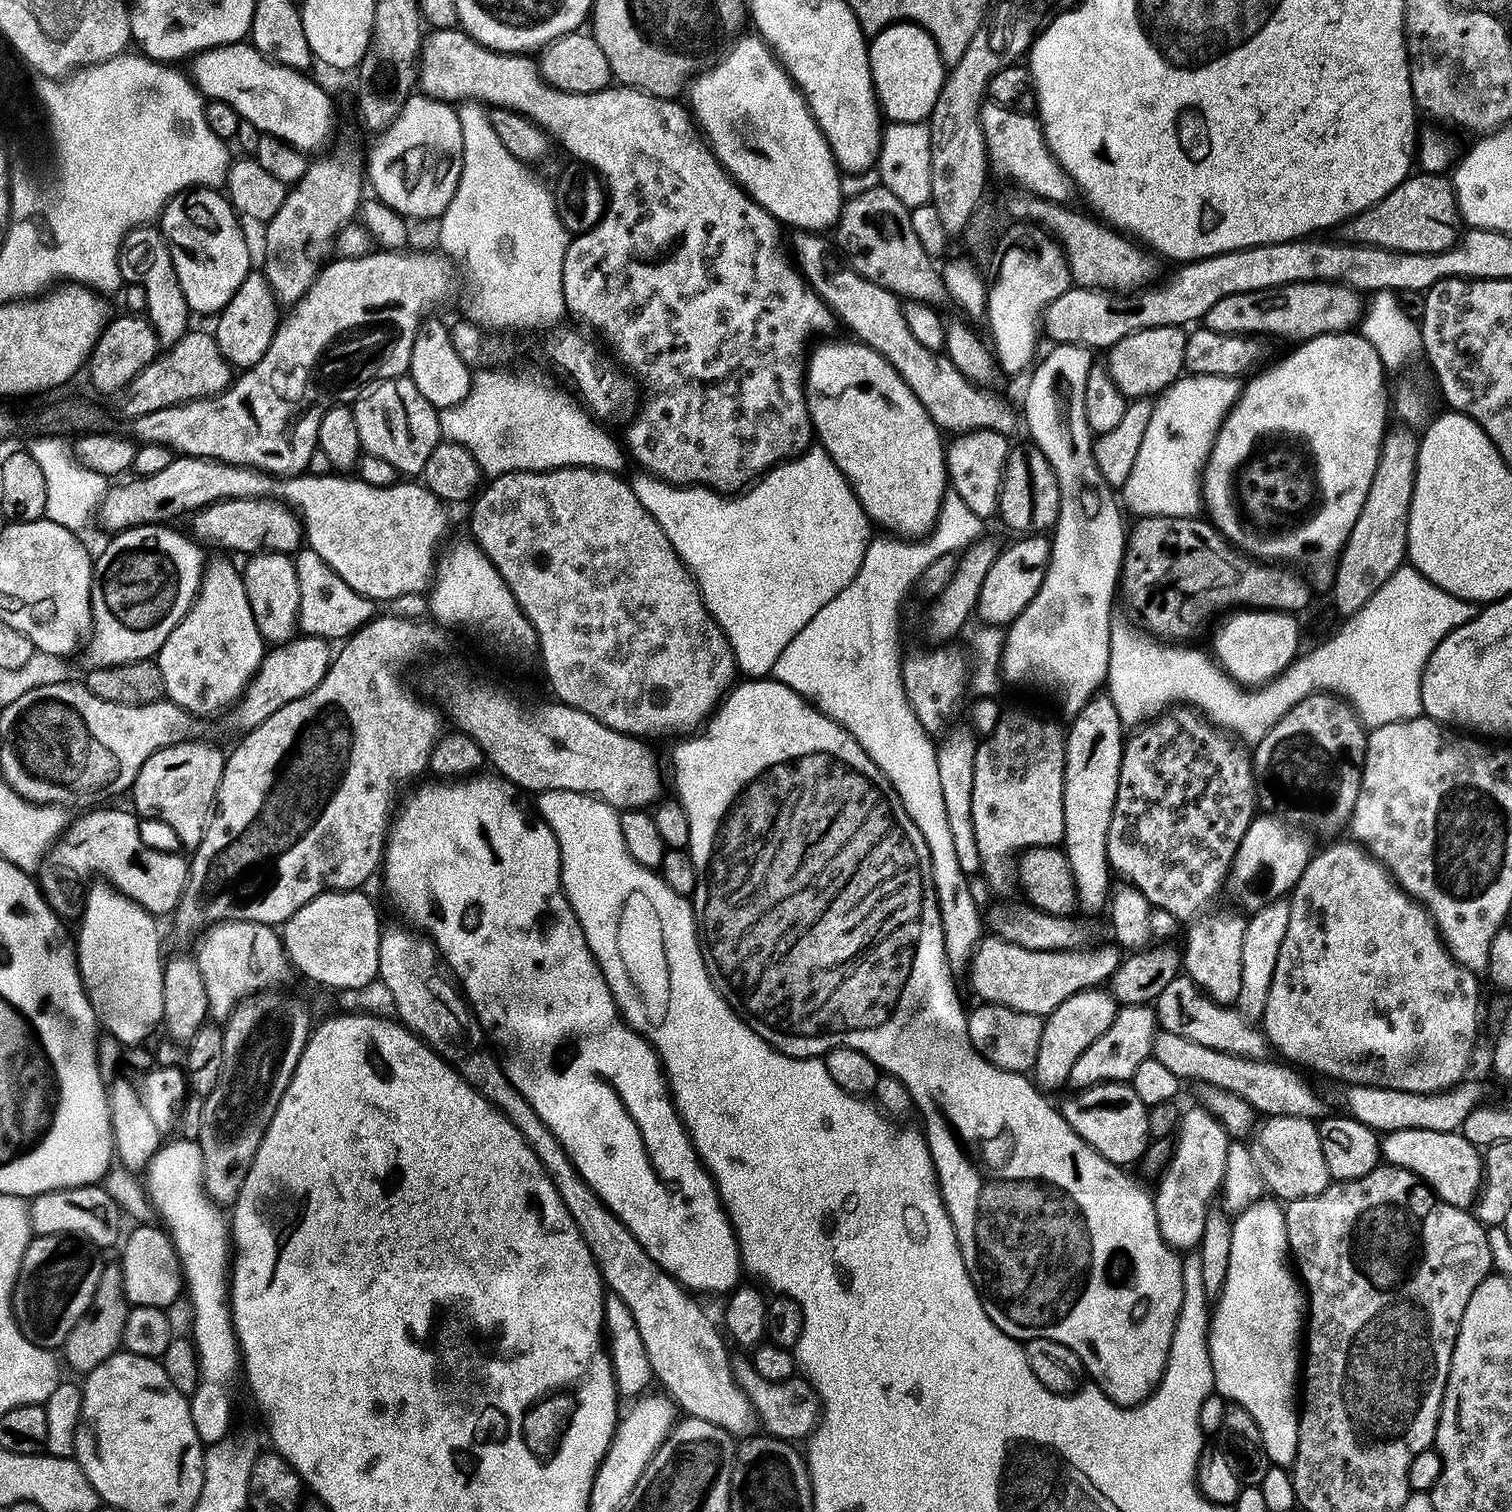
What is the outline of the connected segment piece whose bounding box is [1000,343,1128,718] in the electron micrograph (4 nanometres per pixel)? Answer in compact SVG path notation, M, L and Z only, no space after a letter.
M1056 344L1035 368L1024 394L1022 420L1030 434L1029 439L1042 450L1051 466L1059 490L1059 516L1052 530L1051 560L1046 578L1038 594L1026 609L1009 624L1001 649L1000 672L1007 682L1028 682L1054 692L1067 717L1082 710L1086 702L1103 687L1109 668L1109 634L1114 617L1112 602L1119 587L1121 562L1127 544L1126 524L1122 520L1122 508L1115 489L1105 482L1097 460L1094 458L1094 433L1086 422L1086 383L1094 363L1093 349L1083 344Z

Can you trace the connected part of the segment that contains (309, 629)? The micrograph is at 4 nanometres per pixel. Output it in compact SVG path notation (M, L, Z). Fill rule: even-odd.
M304 550L299 553L298 571L300 573L298 628L303 635L320 636L329 642L340 642L377 615L377 605L367 596L358 594L348 586L316 552Z

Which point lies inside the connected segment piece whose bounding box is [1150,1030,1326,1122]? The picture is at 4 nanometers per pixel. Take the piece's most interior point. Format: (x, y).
(1271, 1089)

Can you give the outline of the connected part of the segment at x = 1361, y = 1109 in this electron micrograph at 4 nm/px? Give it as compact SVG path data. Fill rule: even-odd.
M1465 1078L1445 1092L1411 1092L1383 1088L1377 1084L1349 1085L1344 1091L1347 1113L1358 1122L1370 1126L1377 1134L1394 1130L1438 1130L1454 1132L1460 1130L1470 1112L1483 1105L1484 1088L1476 1080Z

